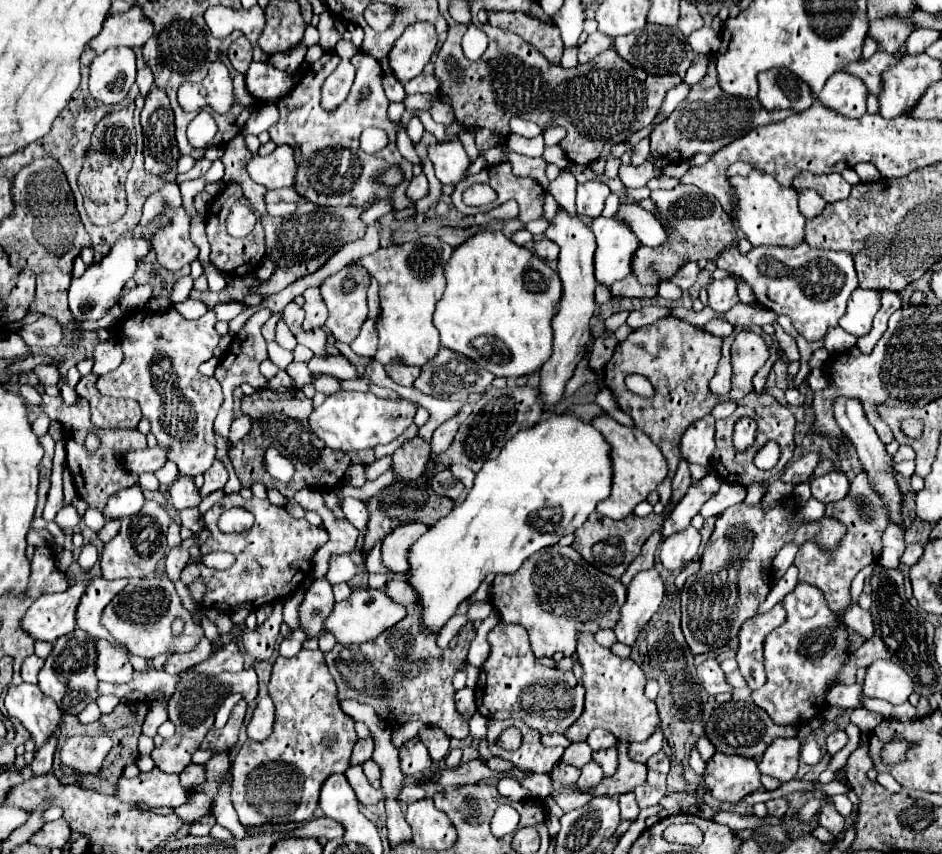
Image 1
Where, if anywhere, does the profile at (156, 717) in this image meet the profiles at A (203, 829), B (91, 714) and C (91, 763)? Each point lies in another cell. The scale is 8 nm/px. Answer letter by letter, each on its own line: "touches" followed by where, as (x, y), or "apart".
A: apart
B: apart
C: apart

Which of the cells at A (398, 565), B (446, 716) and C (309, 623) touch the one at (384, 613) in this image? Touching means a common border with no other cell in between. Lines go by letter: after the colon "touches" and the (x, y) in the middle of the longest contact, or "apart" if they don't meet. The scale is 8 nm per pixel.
A: apart
B: touches (377, 636)
C: touches (327, 618)

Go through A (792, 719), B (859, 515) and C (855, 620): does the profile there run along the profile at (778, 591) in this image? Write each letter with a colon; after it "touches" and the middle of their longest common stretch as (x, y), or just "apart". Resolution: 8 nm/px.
A: touches (791, 592)
B: touches (798, 571)
C: apart

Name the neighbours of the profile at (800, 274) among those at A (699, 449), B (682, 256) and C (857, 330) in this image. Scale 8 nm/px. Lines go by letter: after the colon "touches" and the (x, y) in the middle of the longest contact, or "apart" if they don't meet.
A: apart
B: touches (724, 249)
C: touches (846, 306)

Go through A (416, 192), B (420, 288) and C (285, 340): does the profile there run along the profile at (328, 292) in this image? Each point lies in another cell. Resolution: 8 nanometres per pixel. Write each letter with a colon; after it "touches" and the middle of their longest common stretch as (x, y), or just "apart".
A: apart
B: touches (364, 268)
C: apart

